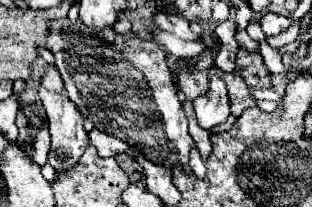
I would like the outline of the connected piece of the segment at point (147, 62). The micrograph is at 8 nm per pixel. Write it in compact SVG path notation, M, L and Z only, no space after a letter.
M56 19L52 21L52 33L48 35L46 47L56 57L56 67L62 75L68 97L82 111L82 115L94 123L96 129L138 147L138 151L156 165L164 165L168 169L176 165L184 173L192 173L190 151L196 147L196 143L188 133L188 119L178 99L172 71L158 43L140 39L136 35L118 35L114 29L108 29L106 33L90 33L90 29L86 29L86 25L80 21L72 23L70 19Z

